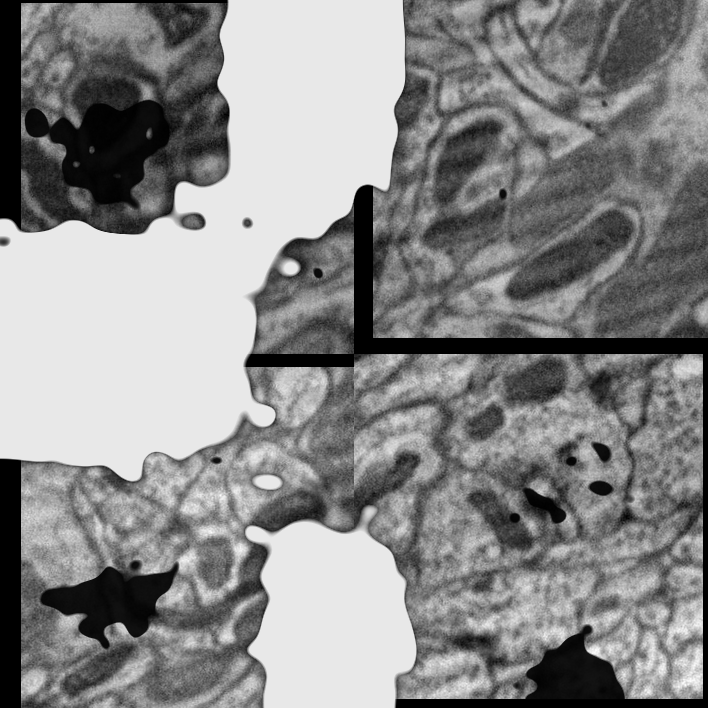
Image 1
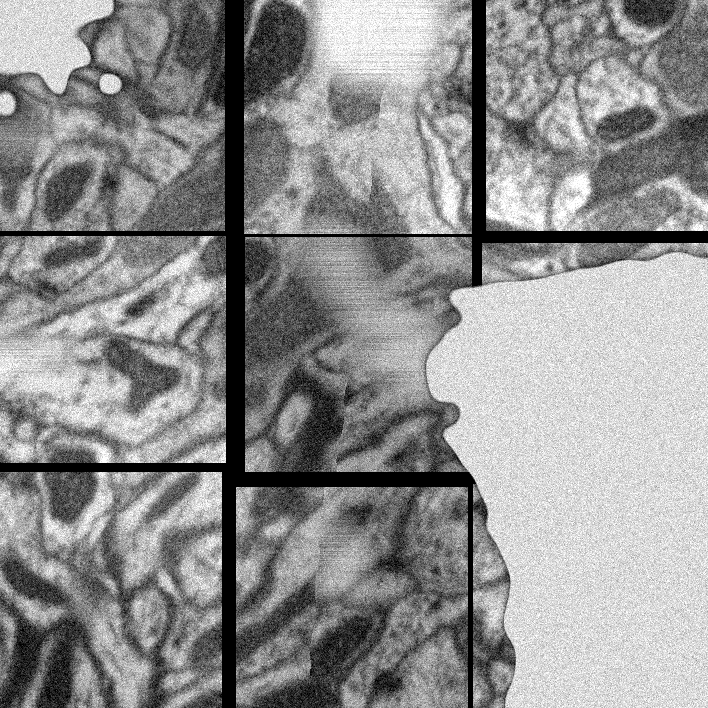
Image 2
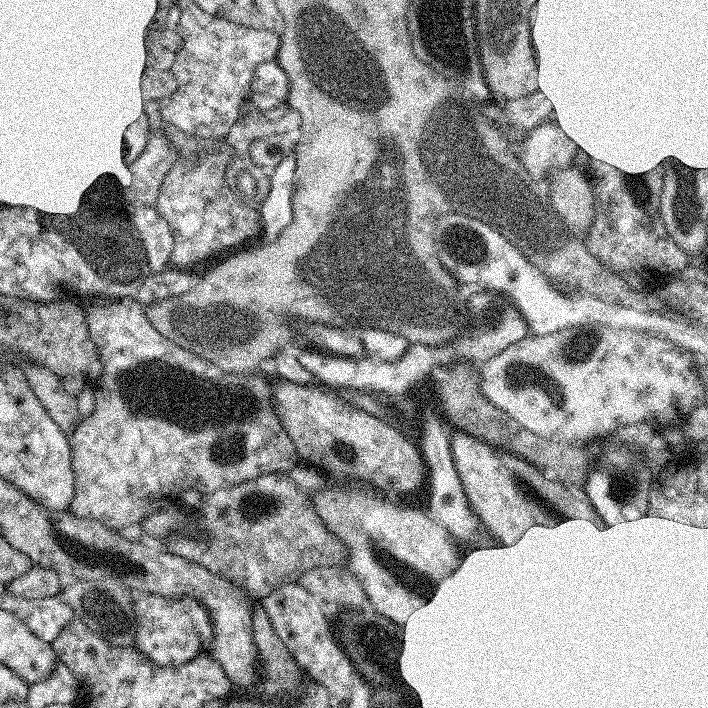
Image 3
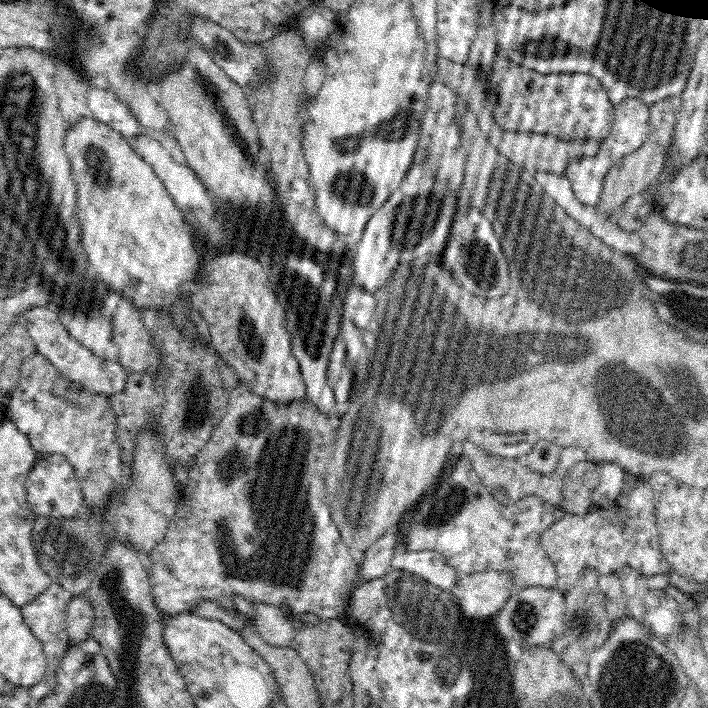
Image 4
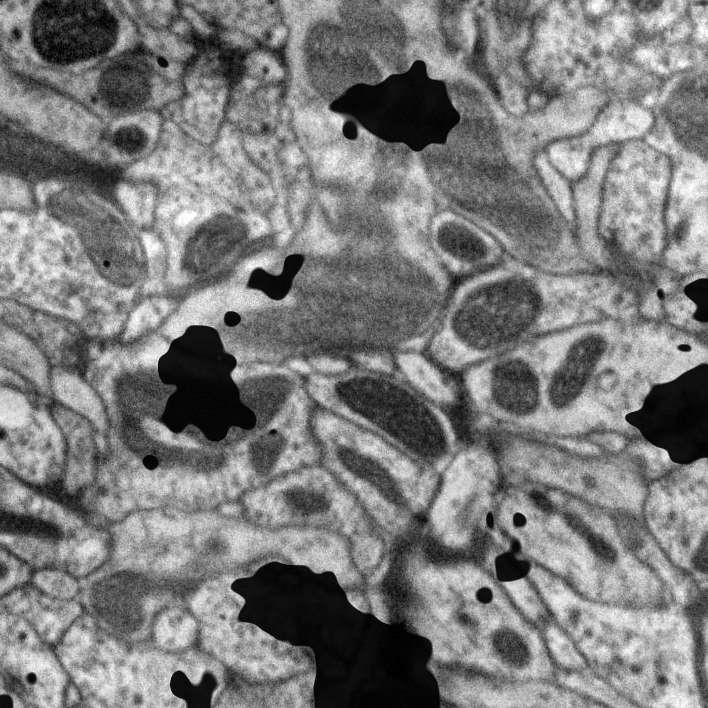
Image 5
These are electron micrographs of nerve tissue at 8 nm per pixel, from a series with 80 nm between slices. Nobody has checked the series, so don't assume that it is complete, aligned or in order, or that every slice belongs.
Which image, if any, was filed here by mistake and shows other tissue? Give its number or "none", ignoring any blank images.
none

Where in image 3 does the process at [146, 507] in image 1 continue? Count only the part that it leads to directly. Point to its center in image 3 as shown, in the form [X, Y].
[267, 151]

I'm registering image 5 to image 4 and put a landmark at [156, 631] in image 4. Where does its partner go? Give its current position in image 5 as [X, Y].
[48, 505]

